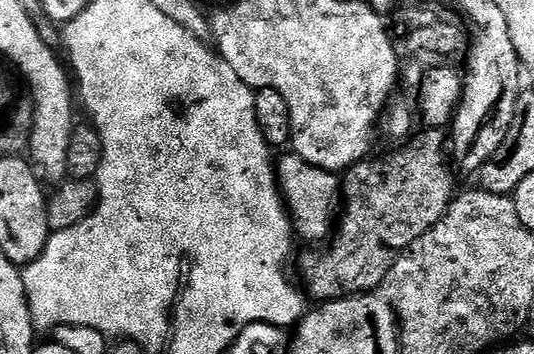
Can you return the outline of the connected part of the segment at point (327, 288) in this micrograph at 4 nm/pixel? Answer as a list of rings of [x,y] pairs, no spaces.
[[[426,128],[421,132],[415,133],[413,137],[405,143],[406,146],[399,154],[394,154],[391,158],[378,158],[375,162],[371,160],[363,160],[356,163],[355,166],[351,166],[349,170],[345,171],[344,177],[341,179],[342,184],[342,203],[340,206],[340,217],[336,222],[336,229],[329,239],[328,245],[322,250],[318,248],[310,248],[306,255],[298,262],[298,270],[302,273],[301,285],[304,287],[305,293],[310,294],[315,299],[315,303],[321,304],[323,302],[334,302],[338,298],[352,298],[355,294],[369,294],[377,291],[383,280],[388,276],[388,272],[392,272],[392,264],[396,264],[396,260],[401,254],[405,254],[409,250],[410,246],[420,236],[424,236],[424,232],[431,230],[436,224],[440,224],[440,220],[448,212],[448,208],[454,203],[456,197],[456,189],[454,190],[454,174],[456,175],[455,167],[452,165],[451,159],[446,159],[446,152],[448,156],[448,138],[446,138],[441,129],[438,128]]]

